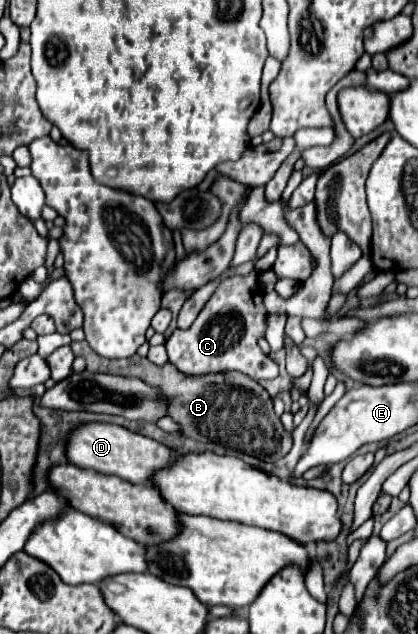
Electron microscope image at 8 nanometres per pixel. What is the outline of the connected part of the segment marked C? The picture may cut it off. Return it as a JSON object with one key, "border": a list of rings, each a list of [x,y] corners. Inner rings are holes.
{"border":[[[257,270],[247,276],[225,278],[215,294],[209,298],[197,320],[187,328],[175,328],[167,338],[169,360],[185,374],[207,374],[223,370],[239,370],[255,380],[271,378],[271,358],[263,356],[259,338],[267,332],[267,310],[263,306],[263,292]],[[233,320],[233,322],[229,322]]]}

